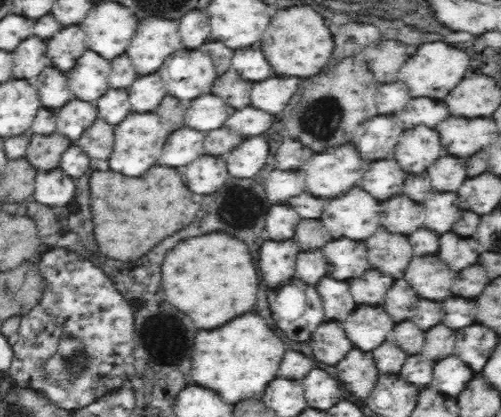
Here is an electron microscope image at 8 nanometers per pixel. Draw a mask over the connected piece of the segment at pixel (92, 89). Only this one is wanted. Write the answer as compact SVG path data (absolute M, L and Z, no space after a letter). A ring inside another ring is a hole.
M86 50L78 58L78 64L70 70L68 84L78 100L92 102L106 94L108 76L110 76L110 62L100 58L96 52Z

